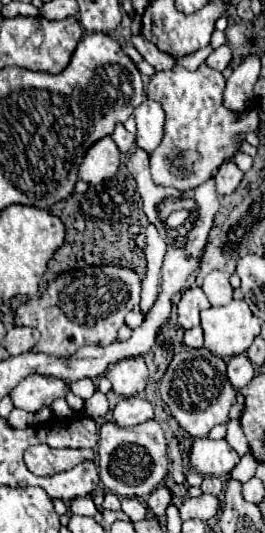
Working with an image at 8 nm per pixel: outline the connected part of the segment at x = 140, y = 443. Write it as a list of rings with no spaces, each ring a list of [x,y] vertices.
[[[106,421],[100,427],[100,441],[96,453],[100,481],[104,483],[104,487],[114,489],[118,497],[146,497],[168,475],[164,431],[156,421],[146,421],[134,427],[120,427],[112,421]]]

